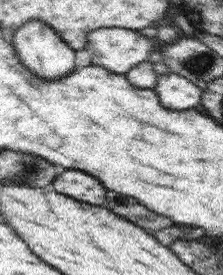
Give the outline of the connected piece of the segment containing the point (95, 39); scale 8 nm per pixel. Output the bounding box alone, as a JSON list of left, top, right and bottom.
[85,28,158,74]

